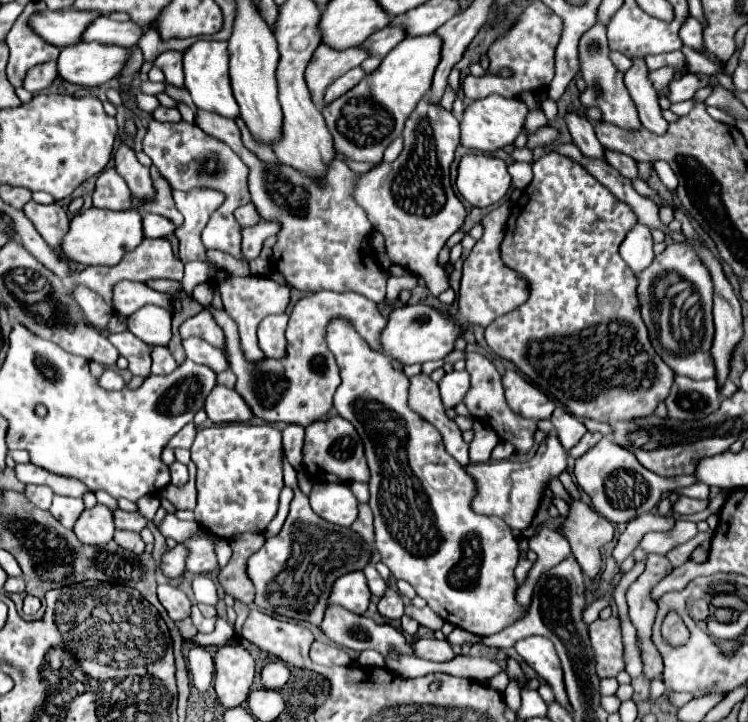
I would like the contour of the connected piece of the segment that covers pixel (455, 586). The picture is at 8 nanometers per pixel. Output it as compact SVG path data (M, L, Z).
M330 320L326 342L342 376L342 384L334 394L334 408L356 428L366 448L372 472L368 504L374 512L376 550L380 552L382 562L390 568L396 580L406 580L440 618L476 636L500 632L522 618L526 608L518 606L514 600L518 588L514 580L514 568L520 556L518 542L502 518L480 516L470 510L474 480L444 450L440 432L408 408L408 376L404 370L394 368L384 354L374 352L358 332L354 332L348 320Z

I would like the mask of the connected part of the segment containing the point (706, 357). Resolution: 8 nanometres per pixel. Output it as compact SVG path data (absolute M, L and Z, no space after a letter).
M670 244L662 254L654 258L654 262L638 276L638 300L644 324L650 332L650 340L658 356L674 370L674 374L690 376L692 380L714 378L714 360L710 356L712 340L714 340L714 324L712 324L712 282L710 274L696 256L696 252L684 244Z

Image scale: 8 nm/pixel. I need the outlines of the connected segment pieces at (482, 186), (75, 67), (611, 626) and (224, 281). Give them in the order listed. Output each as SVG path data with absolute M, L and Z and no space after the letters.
M468 154L460 160L456 186L458 192L476 208L488 208L500 202L510 188L506 164L488 154Z
M80 42L62 48L56 64L58 76L70 84L78 86L100 86L112 80L124 66L128 58L126 48L104 46L98 42Z
M594 620L590 624L590 646L594 648L598 678L616 678L624 670L620 620Z
M218 270L214 274L214 282L218 284L220 288L220 294L222 294L222 304L224 304L224 310L228 312L228 316L236 322L238 326L238 334L240 334L240 346L244 350L244 356L246 360L250 362L258 362L258 360L264 360L264 352L258 348L258 338L256 338L256 330L258 330L258 324L262 322L262 318L270 316L270 314L282 314L290 302L290 286L282 286L270 278L264 278L264 276L246 276L246 278L238 278L238 276L232 276L228 272L222 272Z

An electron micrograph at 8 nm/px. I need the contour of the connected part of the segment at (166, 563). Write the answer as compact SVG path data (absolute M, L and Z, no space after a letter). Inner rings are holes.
M178 544L176 548L172 548L170 552L164 554L162 558L162 572L168 578L178 578L182 572L186 572L186 548L182 544Z

